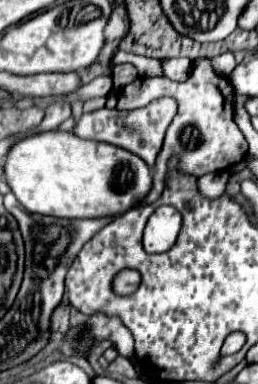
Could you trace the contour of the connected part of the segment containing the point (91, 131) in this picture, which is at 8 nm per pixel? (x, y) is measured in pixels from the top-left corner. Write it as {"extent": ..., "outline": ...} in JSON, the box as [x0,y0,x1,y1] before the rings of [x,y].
{"extent":[74,98,176,168],"outline":[[[158,98],[158,100],[150,102],[148,106],[132,110],[132,112],[118,112],[118,110],[100,108],[100,110],[82,114],[74,132],[80,138],[90,138],[90,140],[108,142],[108,144],[126,148],[132,154],[140,156],[152,168],[154,160],[156,160],[156,154],[162,148],[162,140],[164,140],[170,116],[174,116],[174,112],[176,112],[176,100],[174,98]]]}

